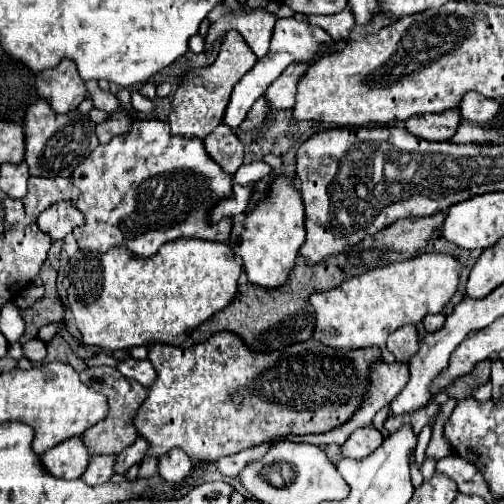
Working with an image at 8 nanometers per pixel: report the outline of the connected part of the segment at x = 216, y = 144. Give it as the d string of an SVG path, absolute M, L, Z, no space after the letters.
M221 123L213 135L205 137L207 153L225 169L227 173L235 173L243 165L243 143L237 139L233 129Z

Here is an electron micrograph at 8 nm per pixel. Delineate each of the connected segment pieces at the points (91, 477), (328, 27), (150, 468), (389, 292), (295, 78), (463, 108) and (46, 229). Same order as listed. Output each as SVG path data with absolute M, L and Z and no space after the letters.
M95 455L87 467L87 471L83 473L83 481L87 485L101 485L101 483L107 483L115 471L113 471L113 465L117 461L117 455Z
M343 9L341 13L337 13L333 17L305 17L305 23L313 23L317 27L321 25L321 29L327 31L335 41L347 41L349 31L355 25L349 9Z
M145 457L139 465L139 477L149 477L157 473L157 457Z
M423 253L401 263L391 263L381 269L371 269L363 275L351 277L335 289L313 293L311 305L317 313L315 339L331 347L385 347L387 335L411 323L415 325L427 313L441 313L457 291L461 263L445 253Z
M313 61L309 63L293 63L293 67L287 67L287 71L267 89L265 97L271 103L271 109L291 109L295 103L295 91L297 91L297 83L301 81L301 77L305 75L305 71L309 69Z
M469 91L463 97L463 101L459 105L459 111L461 111L463 119L487 127L487 125L493 125L499 119L501 103L485 97L485 95L477 95L477 91Z
M59 201L41 213L37 223L43 233L47 233L51 239L61 241L75 227L81 227L85 223L85 219L83 219L83 213L77 211L71 201Z

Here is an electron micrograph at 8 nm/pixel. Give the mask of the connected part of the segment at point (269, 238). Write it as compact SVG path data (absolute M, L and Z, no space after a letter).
M275 175L271 189L245 215L239 227L229 235L229 245L235 257L241 259L251 283L261 287L281 287L295 265L299 247L305 243L305 213L303 201L295 185L295 177Z

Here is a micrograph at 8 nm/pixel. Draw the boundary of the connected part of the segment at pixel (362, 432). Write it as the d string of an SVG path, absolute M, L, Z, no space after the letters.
M361 427L355 429L349 439L343 443L343 457L351 457L351 459L363 459L367 455L371 455L383 441L383 435L373 427Z

